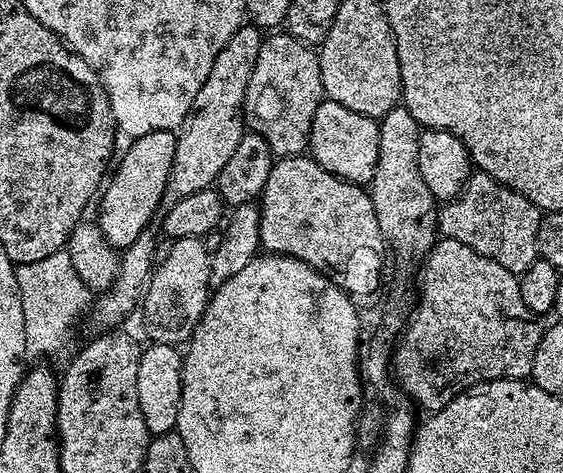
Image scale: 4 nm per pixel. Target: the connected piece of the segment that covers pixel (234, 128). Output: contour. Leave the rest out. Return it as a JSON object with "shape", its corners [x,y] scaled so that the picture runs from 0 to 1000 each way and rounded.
{"shape":[[[437,47],[410,72],[403,97],[389,106],[375,137],[375,156],[368,156],[368,173],[361,173],[353,199],[346,199],[346,216],[339,216],[339,233],[313,281],[311,342],[286,421],[288,442],[311,436],[311,427],[332,419],[332,410],[378,397],[396,349],[409,338],[417,309],[425,309],[425,292],[435,288],[439,173],[446,173],[446,148],[453,148],[453,123],[460,123],[465,82],[465,61]]]}

